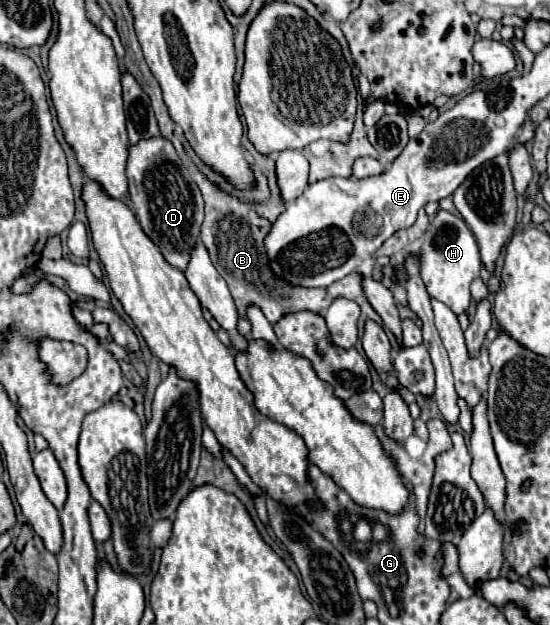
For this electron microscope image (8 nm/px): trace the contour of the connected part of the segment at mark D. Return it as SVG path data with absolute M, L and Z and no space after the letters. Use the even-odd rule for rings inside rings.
M156 136L150 140L140 140L136 146L130 146L128 152L130 156L126 176L138 224L144 228L144 234L160 248L164 260L184 272L192 248L196 248L200 242L200 228L204 220L204 200L200 188L190 178L172 142L166 138Z

